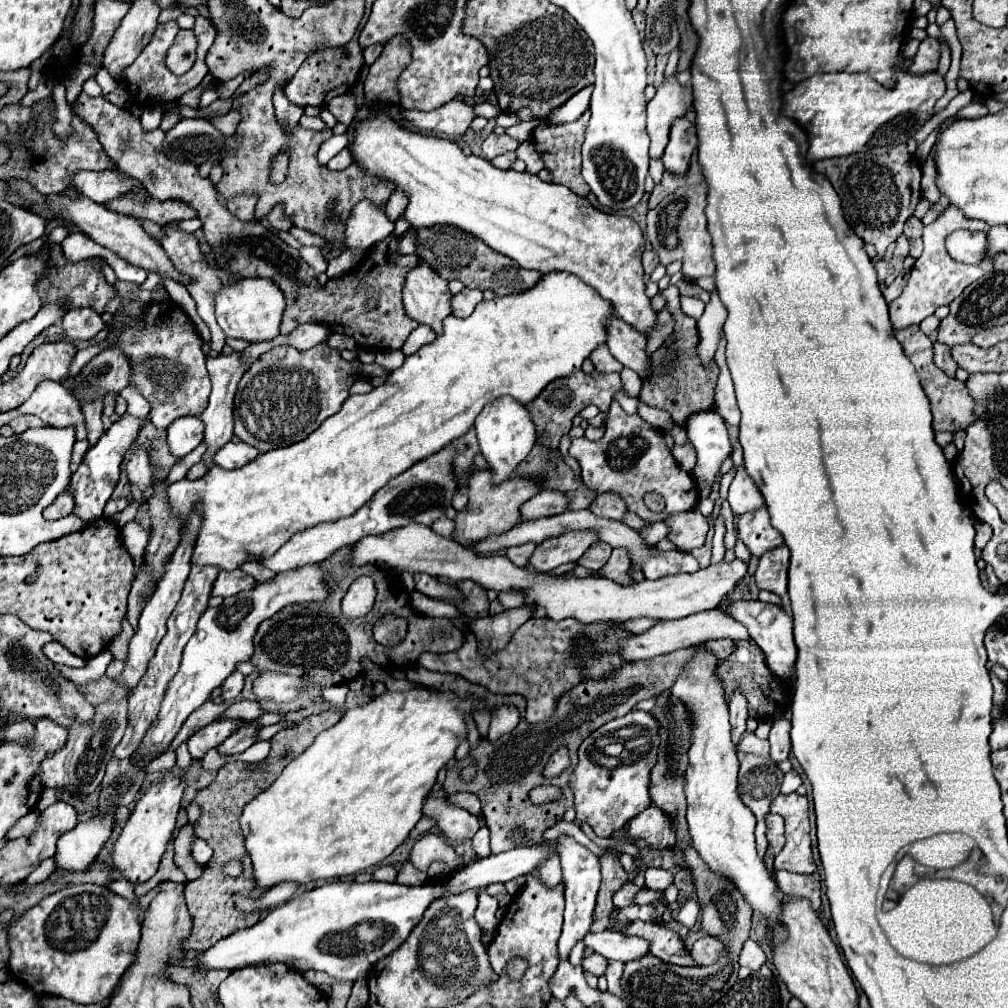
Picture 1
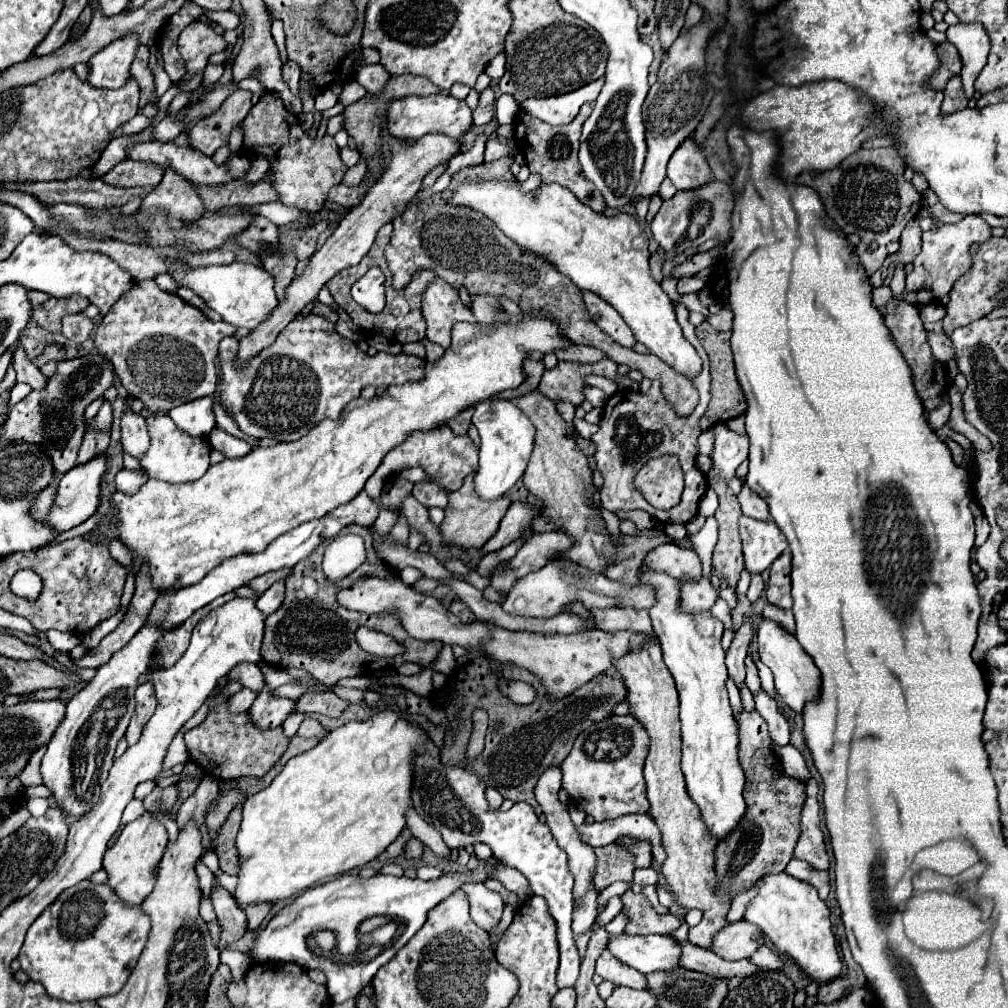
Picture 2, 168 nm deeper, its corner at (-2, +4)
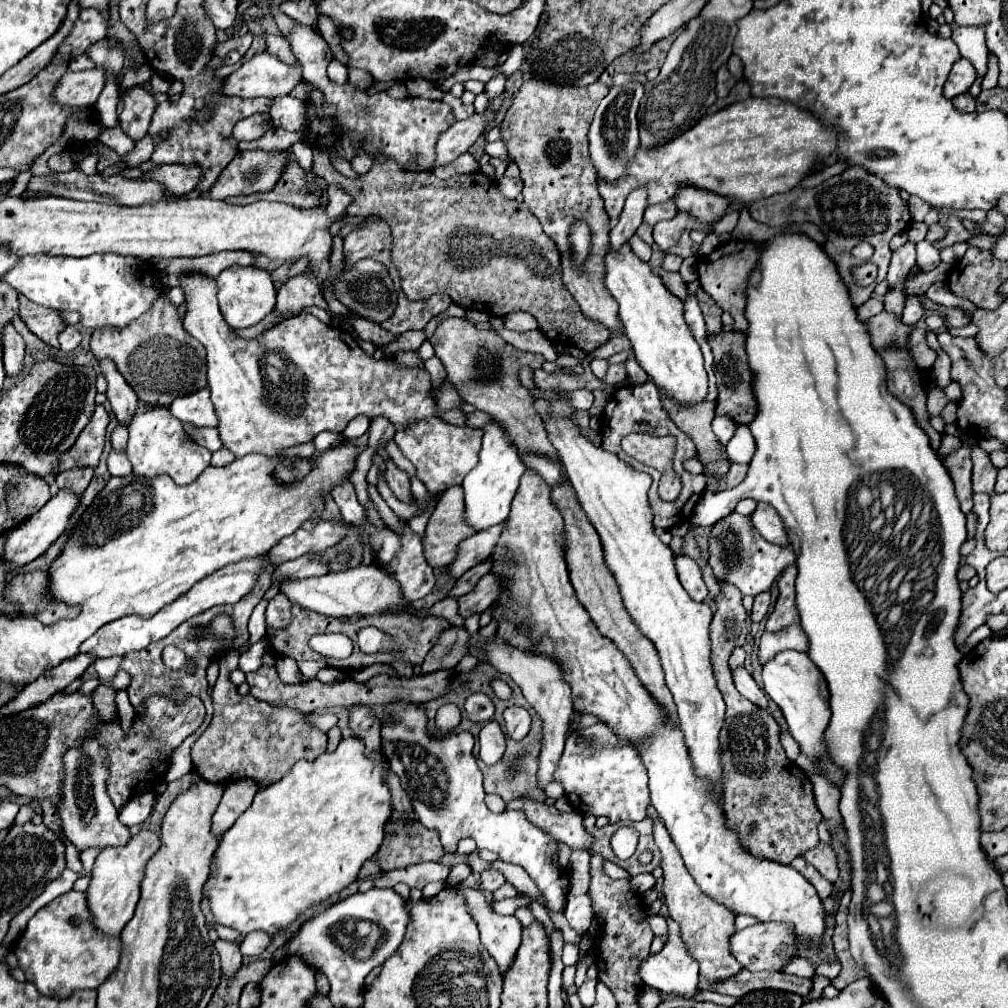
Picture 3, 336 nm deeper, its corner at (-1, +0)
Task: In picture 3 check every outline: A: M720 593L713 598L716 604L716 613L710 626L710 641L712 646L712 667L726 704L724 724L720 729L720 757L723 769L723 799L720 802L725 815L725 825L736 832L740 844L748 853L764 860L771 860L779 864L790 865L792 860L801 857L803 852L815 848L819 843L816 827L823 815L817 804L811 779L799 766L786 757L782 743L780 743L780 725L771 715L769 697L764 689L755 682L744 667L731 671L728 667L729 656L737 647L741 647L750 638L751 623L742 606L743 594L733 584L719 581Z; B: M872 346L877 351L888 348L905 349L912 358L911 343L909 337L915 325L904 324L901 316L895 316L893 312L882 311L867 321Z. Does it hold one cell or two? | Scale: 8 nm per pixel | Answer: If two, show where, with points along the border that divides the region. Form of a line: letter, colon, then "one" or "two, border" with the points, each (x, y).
A: two, border (733, 671), (732, 678), (735, 687), (749, 701), (770, 714)
B: one

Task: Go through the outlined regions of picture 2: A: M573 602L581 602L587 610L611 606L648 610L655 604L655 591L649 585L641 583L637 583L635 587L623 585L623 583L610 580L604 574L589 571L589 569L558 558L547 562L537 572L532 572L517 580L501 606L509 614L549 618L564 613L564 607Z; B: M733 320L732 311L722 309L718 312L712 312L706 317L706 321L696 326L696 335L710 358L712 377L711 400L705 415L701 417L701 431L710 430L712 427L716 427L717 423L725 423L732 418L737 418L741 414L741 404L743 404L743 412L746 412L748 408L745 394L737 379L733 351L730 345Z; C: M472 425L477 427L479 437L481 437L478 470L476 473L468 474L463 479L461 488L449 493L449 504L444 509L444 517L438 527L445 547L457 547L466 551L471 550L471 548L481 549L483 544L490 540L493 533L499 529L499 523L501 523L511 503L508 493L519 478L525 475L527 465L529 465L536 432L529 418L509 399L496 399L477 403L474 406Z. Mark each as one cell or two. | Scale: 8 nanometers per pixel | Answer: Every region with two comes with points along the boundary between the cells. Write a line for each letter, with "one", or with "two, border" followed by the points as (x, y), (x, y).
A: one
B: two, border (706, 321), (721, 331), (731, 331)
C: two, border (474, 473), (473, 491), (482, 499), (490, 501), (499, 499), (505, 494), (507, 495)

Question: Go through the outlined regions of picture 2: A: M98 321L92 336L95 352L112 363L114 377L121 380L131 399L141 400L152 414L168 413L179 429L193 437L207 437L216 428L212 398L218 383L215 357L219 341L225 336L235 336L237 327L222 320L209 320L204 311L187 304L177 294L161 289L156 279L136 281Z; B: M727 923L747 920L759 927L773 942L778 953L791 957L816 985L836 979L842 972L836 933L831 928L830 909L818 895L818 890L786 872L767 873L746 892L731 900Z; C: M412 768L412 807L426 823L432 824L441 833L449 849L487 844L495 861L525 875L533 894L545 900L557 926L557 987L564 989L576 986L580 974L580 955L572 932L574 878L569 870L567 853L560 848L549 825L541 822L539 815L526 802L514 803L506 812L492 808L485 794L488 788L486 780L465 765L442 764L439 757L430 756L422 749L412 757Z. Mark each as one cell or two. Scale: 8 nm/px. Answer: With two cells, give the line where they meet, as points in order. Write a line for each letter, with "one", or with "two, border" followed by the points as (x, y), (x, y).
A: two, border (211, 396), (203, 395), (190, 401), (185, 401), (173, 407), (168, 413)
B: two, border (752, 886), (756, 885), (758, 889), (748, 902), (742, 916), (743, 918)
C: one

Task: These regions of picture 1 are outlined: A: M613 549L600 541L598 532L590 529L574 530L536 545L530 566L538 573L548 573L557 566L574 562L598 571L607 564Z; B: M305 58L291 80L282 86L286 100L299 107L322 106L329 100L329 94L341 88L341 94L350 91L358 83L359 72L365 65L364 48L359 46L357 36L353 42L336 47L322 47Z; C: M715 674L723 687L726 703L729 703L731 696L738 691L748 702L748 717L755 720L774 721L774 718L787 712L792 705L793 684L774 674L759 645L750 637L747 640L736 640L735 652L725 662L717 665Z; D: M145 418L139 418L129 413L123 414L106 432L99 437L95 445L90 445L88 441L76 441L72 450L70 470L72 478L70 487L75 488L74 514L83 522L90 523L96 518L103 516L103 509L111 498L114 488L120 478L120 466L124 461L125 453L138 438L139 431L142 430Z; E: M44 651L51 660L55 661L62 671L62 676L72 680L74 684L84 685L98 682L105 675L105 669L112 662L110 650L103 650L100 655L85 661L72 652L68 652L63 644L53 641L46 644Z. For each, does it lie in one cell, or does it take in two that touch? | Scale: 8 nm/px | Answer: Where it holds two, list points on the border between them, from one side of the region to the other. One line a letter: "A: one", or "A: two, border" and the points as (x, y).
A: two, border (599, 541), (596, 541), (577, 562)
B: one
C: one
D: two, border (90, 445), (86, 449), (77, 469), (72, 473)
E: two, border (86, 661), (82, 668), (70, 667), (66, 664), (58, 665)

